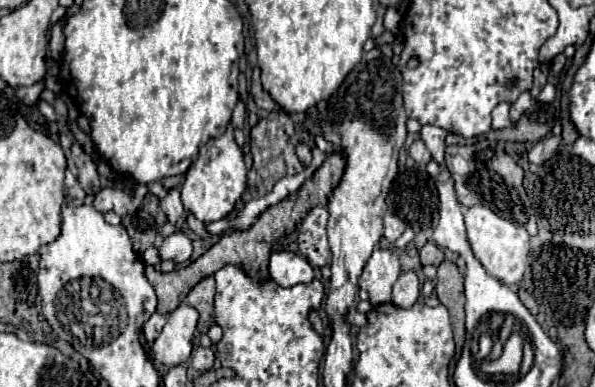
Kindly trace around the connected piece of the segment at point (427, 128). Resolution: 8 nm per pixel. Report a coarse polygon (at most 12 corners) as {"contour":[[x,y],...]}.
{"contour":[[425,124],[421,140],[433,160],[445,168],[447,130]]}

